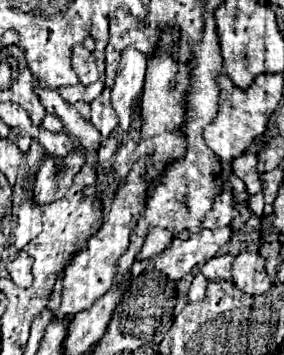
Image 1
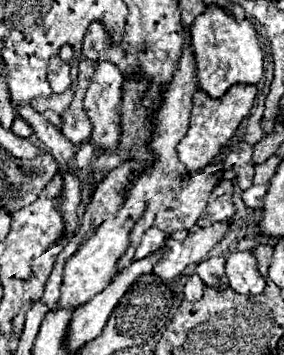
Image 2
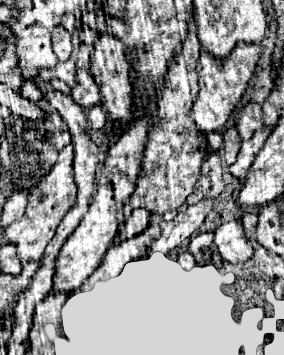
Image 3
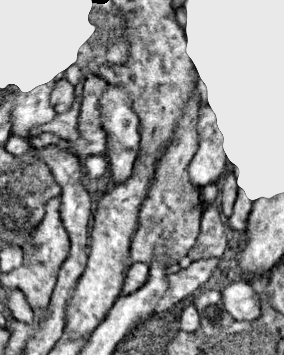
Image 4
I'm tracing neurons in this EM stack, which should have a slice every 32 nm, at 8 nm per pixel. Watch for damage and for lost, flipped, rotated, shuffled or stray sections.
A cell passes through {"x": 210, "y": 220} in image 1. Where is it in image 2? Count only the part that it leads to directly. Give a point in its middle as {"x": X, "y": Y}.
{"x": 221, "y": 208}

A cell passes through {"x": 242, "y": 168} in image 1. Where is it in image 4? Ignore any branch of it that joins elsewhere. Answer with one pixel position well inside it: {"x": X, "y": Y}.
{"x": 230, "y": 189}

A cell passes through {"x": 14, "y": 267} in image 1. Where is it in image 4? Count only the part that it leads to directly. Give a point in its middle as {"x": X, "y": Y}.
{"x": 20, "y": 309}

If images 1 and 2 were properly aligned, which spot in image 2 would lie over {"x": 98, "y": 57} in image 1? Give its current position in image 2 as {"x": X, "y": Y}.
{"x": 70, "y": 66}

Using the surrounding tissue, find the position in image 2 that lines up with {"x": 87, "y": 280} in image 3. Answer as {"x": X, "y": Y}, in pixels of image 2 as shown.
{"x": 95, "y": 293}

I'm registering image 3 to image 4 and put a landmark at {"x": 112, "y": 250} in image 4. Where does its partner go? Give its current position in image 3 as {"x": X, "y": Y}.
{"x": 115, "y": 197}

